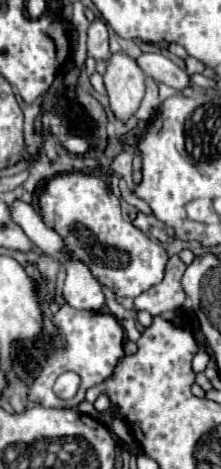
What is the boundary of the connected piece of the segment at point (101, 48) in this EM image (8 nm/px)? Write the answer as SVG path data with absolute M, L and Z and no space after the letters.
M94 20L88 28L88 54L96 60L108 60L108 26L104 20Z

